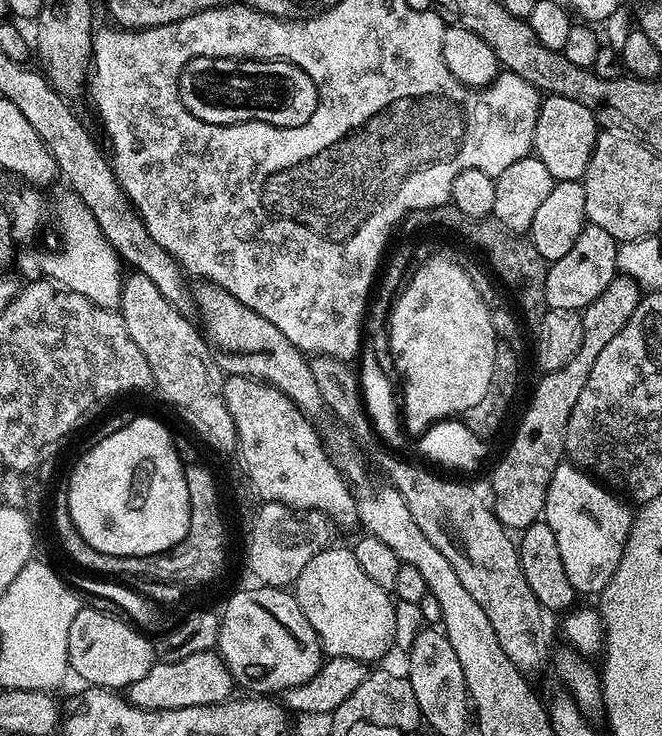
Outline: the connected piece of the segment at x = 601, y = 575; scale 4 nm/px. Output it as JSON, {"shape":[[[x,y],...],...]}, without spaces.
{"shape":[[[562,462],[554,470],[554,478],[550,478],[550,486],[546,490],[542,519],[550,526],[550,530],[554,530],[554,539],[558,541],[558,551],[562,554],[562,567],[566,570],[566,578],[570,578],[570,586],[574,586],[577,594],[599,594],[614,578],[614,572],[618,570],[618,564],[622,562],[626,550],[628,535],[632,533],[634,508],[632,512],[631,507],[633,508],[631,503],[625,502],[615,491],[605,487],[597,477],[571,462]]]}

